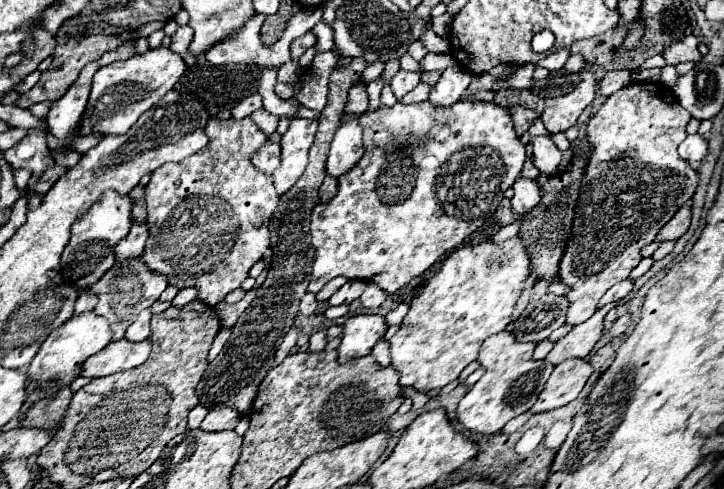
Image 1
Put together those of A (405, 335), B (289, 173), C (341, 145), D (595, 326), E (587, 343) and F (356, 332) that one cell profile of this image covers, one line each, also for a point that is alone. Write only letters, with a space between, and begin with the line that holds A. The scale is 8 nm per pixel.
A
B
C
D E
F

